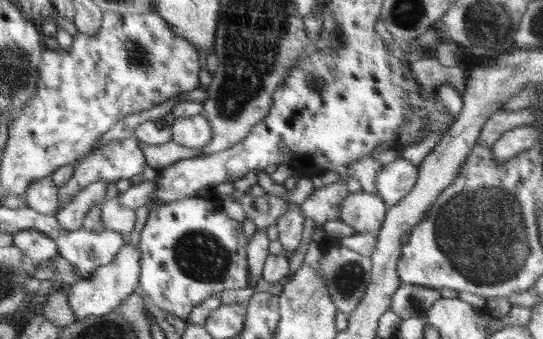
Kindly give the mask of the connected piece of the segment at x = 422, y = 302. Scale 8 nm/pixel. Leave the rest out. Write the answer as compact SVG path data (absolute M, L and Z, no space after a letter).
M406 283L395 290L392 295L390 309L401 319L419 320L426 314L426 309L441 296L439 289Z

